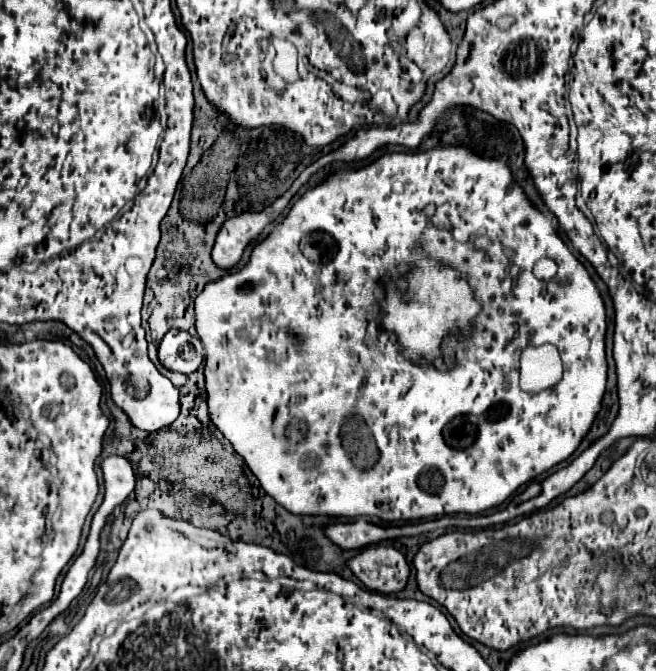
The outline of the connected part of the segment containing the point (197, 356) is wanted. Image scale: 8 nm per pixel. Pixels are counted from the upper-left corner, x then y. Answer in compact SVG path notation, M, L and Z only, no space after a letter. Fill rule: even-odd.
M173 329L161 341L159 361L171 371L189 375L203 363L203 345L199 337L193 337L187 331Z

